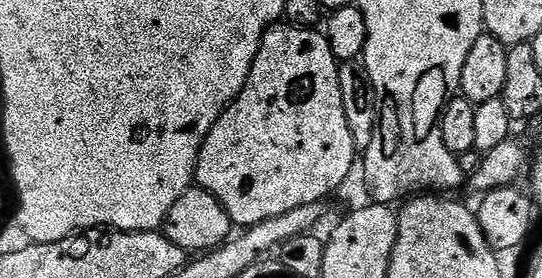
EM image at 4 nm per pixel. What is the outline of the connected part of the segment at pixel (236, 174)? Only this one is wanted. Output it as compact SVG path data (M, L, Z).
M275 24L266 31L260 44L260 52L256 52L256 60L252 64L252 72L248 72L248 80L244 88L236 96L236 100L216 120L212 132L204 140L204 144L198 153L198 166L194 169L194 177L197 185L203 190L207 190L228 212L231 223L238 228L249 228L260 224L264 220L272 220L276 216L284 216L284 212L292 212L292 208L301 208L303 204L312 204L329 199L329 194L337 186L342 186L346 182L346 177L350 174L350 169L354 166L354 141L352 140L352 128L348 128L348 116L344 116L344 99L340 97L340 72L338 67L340 61L333 54L332 48L325 33L317 29L305 30L299 26L289 24Z

